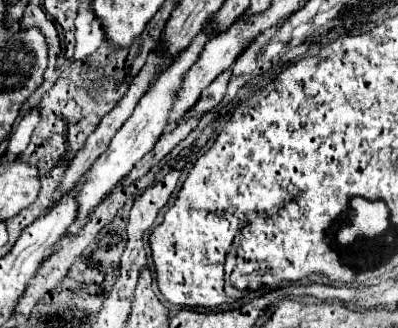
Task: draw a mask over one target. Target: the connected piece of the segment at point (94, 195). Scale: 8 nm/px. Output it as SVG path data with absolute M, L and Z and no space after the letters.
M211 21L201 29L199 35L195 35L195 39L189 43L189 47L185 51L181 51L181 55L177 55L165 71L161 71L155 79L155 83L151 83L151 87L147 89L147 93L143 95L143 99L137 103L133 115L123 123L123 127L115 133L111 145L107 147L107 151L93 163L93 167L87 171L85 175L85 183L79 191L79 221L83 223L89 213L113 191L113 187L133 169L133 165L153 149L153 145L157 143L157 139L161 137L161 133L165 131L165 127L169 125L169 115L171 109L177 101L177 95L183 87L183 79L187 75L187 71L197 63L197 59L201 57L201 51L205 49L205 43L211 39L211 35L215 33L215 27L211 27Z

